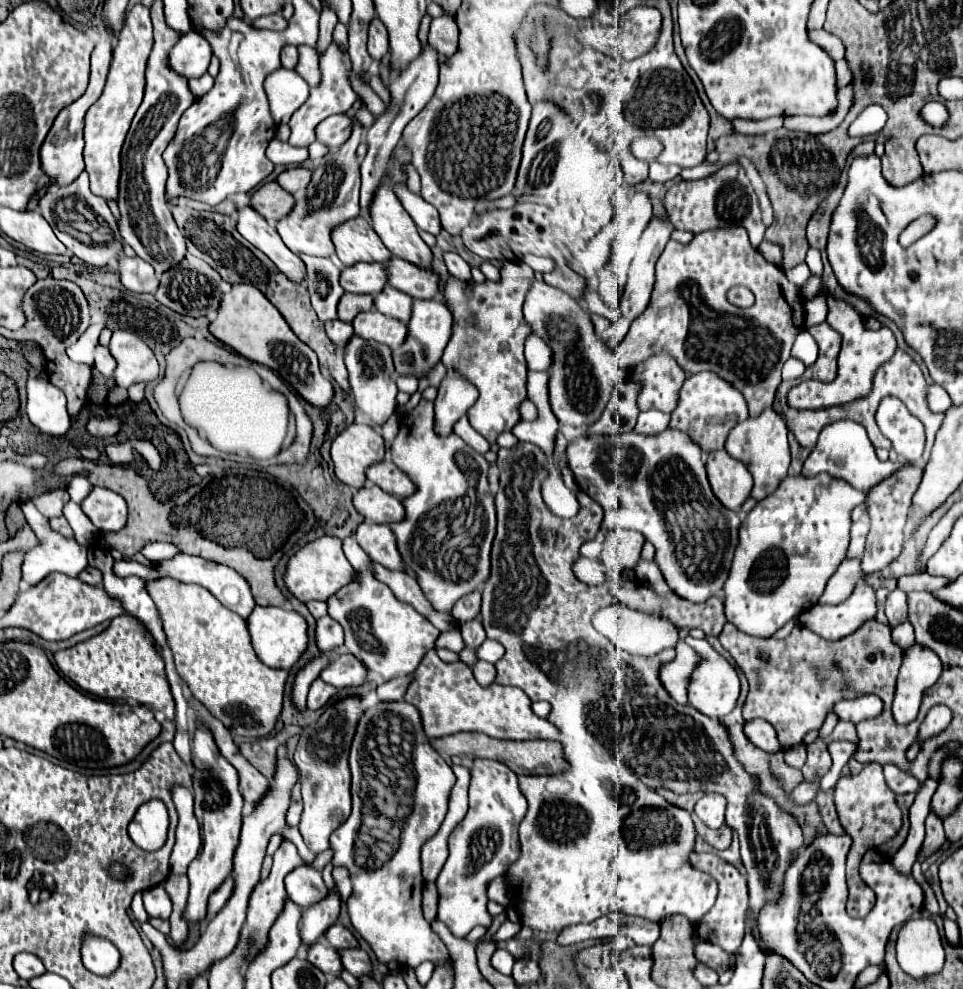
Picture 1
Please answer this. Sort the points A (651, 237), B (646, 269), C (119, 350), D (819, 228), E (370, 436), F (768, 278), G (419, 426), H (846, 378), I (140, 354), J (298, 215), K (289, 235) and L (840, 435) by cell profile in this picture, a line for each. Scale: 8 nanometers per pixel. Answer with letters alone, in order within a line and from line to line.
A B
C I
D
E
F
G
H
J K
L

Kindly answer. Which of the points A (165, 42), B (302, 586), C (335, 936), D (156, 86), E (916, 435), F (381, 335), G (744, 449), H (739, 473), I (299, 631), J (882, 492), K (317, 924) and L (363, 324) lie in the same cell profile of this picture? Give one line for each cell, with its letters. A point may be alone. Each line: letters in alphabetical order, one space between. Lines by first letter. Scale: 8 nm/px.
A D
B
C
E
F L
G
H
I
J
K

